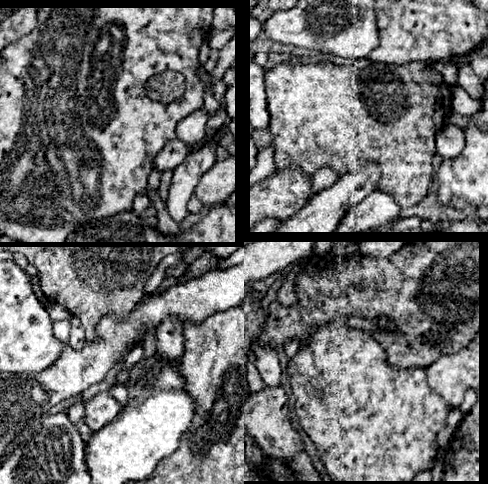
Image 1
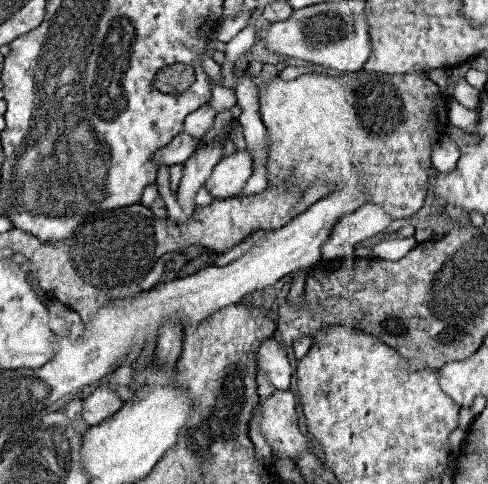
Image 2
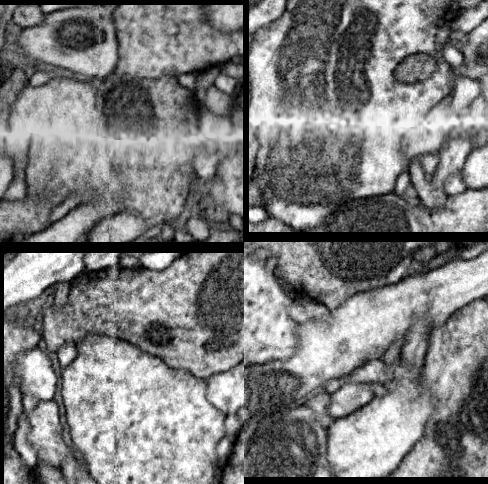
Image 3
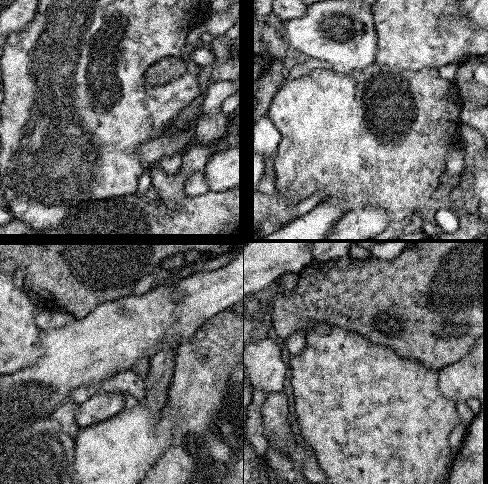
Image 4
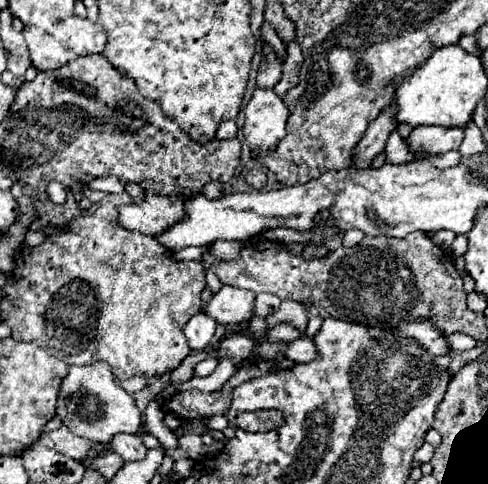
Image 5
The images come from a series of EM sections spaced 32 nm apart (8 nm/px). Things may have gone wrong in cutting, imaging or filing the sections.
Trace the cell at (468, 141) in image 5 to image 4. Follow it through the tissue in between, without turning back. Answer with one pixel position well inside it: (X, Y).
(65, 414)

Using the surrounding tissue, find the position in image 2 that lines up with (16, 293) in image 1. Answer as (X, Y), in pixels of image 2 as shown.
(16, 289)

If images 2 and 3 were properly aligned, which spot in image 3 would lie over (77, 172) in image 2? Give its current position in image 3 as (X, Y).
(330, 161)

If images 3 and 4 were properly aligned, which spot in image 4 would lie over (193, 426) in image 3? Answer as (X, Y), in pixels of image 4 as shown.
(423, 417)

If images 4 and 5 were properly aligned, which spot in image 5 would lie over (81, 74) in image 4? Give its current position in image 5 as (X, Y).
(336, 447)

